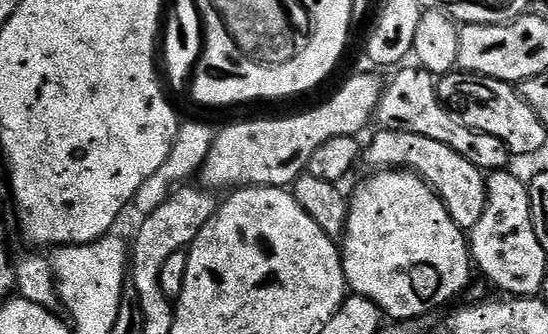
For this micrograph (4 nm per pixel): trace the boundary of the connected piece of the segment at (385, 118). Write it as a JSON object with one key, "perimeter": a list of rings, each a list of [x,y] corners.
{"perimeter":[[[403,67],[392,81],[386,82],[383,97],[375,111],[374,120],[379,129],[389,131],[409,131],[413,135],[425,135],[425,139],[437,139],[437,143],[445,143],[445,147],[453,147],[457,155],[462,155],[473,163],[473,167],[490,175],[506,170],[513,156],[509,147],[496,135],[479,133],[470,129],[459,116],[449,110],[438,95],[437,81],[432,74],[418,67]]]}

